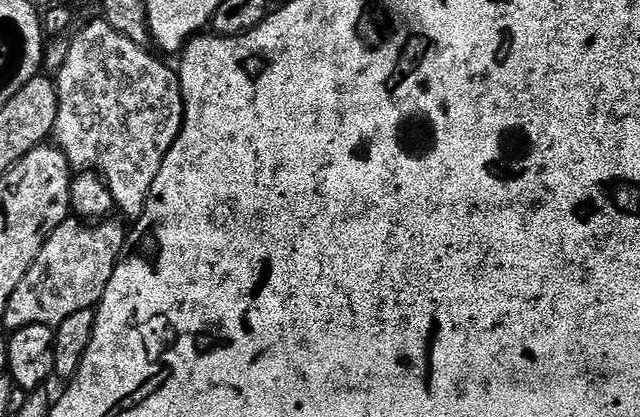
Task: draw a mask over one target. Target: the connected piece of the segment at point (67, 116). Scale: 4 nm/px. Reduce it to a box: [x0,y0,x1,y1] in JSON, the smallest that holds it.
[52,19,184,215]

